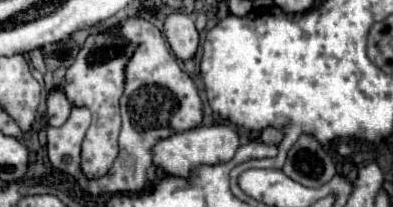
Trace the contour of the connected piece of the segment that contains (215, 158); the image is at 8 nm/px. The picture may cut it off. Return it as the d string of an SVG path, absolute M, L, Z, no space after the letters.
M199 126L195 130L187 130L183 134L173 134L167 140L161 140L155 148L153 148L153 156L157 166L165 168L167 174L171 176L181 176L187 178L189 172L201 164L221 164L221 162L229 162L233 158L233 154L239 148L239 136L237 130L233 130L231 126Z

